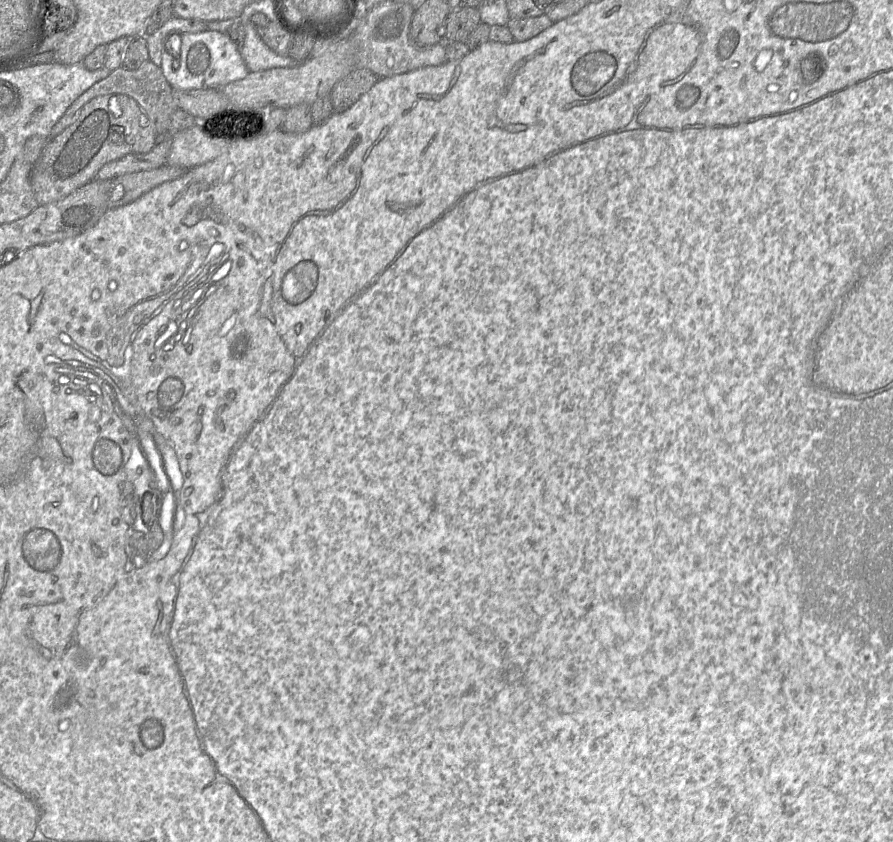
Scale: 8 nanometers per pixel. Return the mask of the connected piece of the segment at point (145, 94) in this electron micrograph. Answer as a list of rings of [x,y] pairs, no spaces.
[[[150,60],[143,63],[136,70],[127,70],[119,67],[112,71],[108,77],[102,79],[87,89],[66,110],[64,115],[57,121],[50,132],[50,138],[59,135],[78,118],[80,111],[93,98],[109,94],[123,94],[133,98],[147,113],[159,136],[171,136],[171,115],[178,108],[173,98],[173,88],[164,77],[161,67],[156,66]]]

